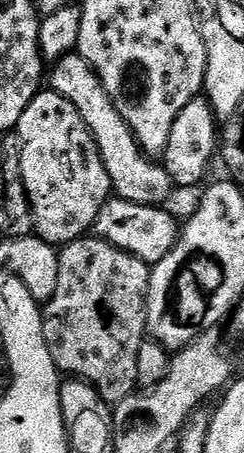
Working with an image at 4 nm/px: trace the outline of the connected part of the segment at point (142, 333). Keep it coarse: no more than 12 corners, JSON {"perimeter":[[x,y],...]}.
{"perimeter":[[98,237],[59,251],[41,307],[60,372],[108,405],[140,386],[151,267]]}

